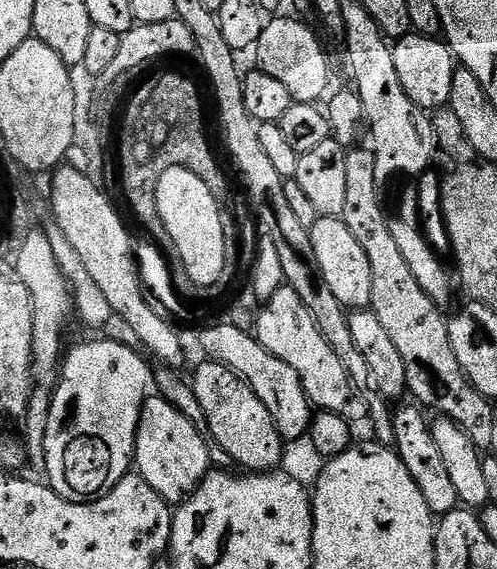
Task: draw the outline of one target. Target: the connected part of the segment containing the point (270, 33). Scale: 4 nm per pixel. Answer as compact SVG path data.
M291 17L270 18L253 53L257 55L260 72L279 80L291 92L294 101L315 103L326 96L329 61L314 31L303 22Z

